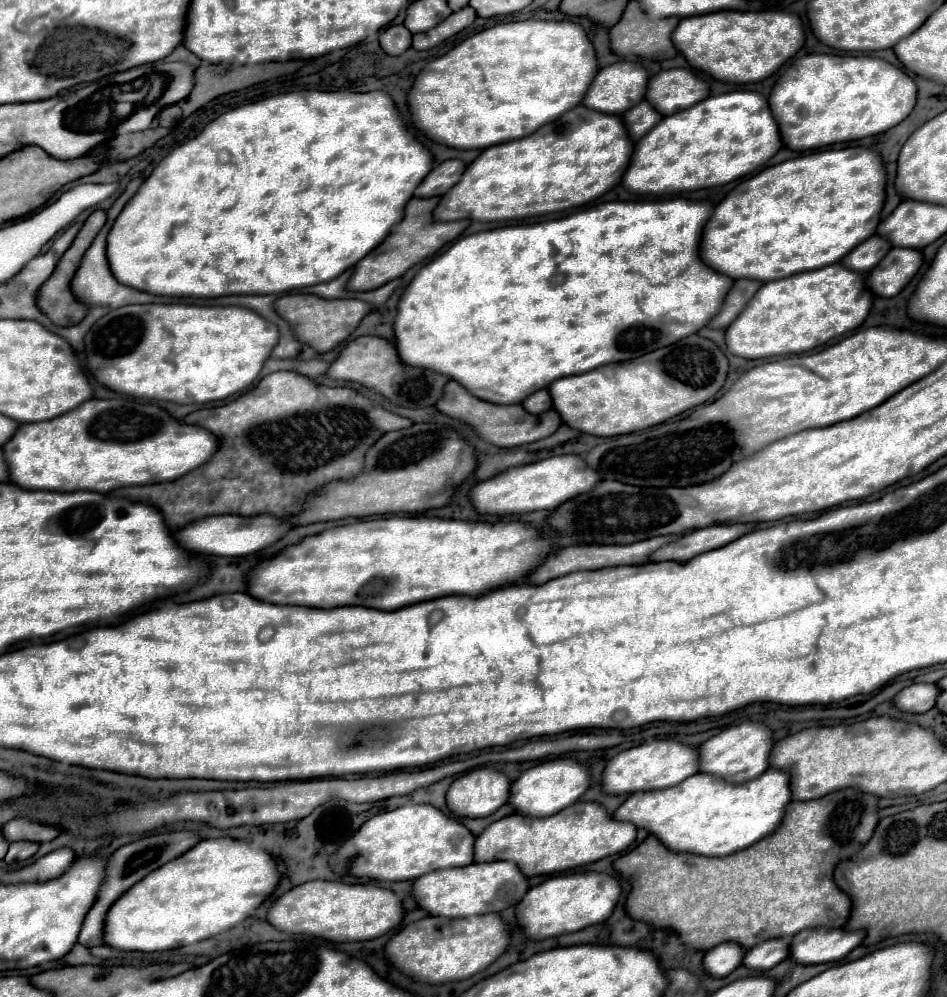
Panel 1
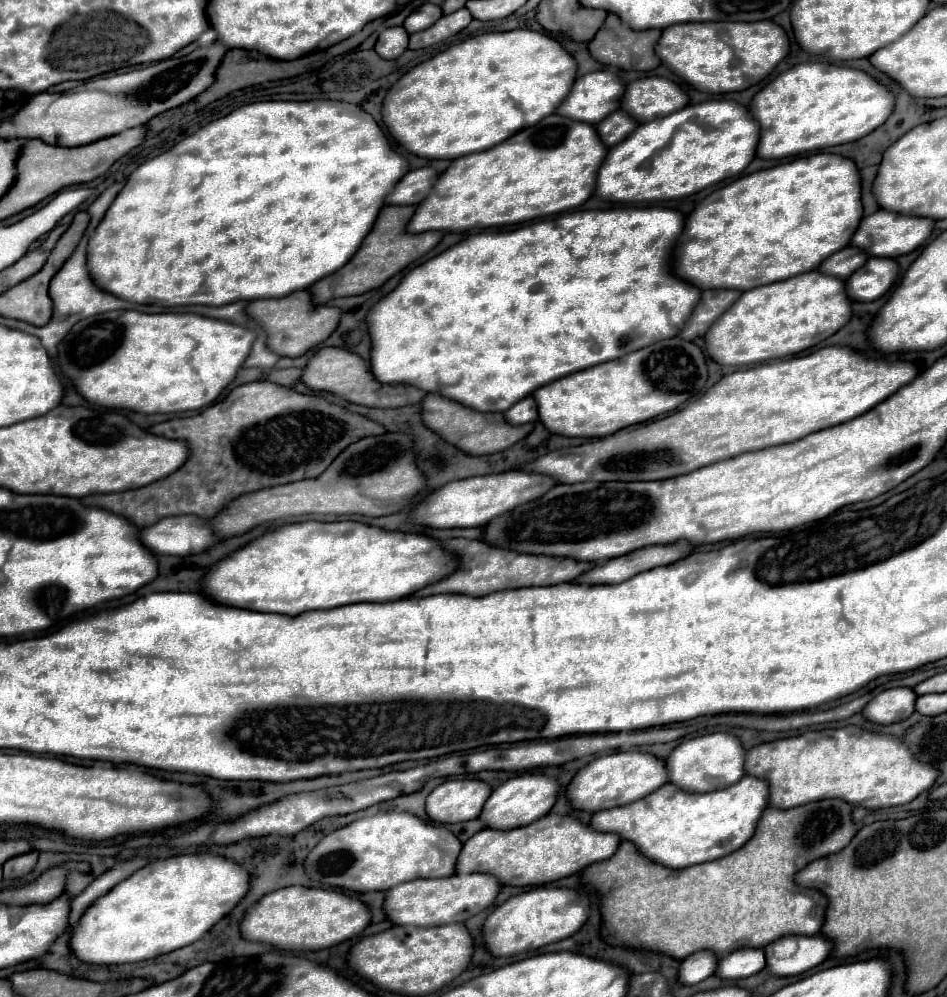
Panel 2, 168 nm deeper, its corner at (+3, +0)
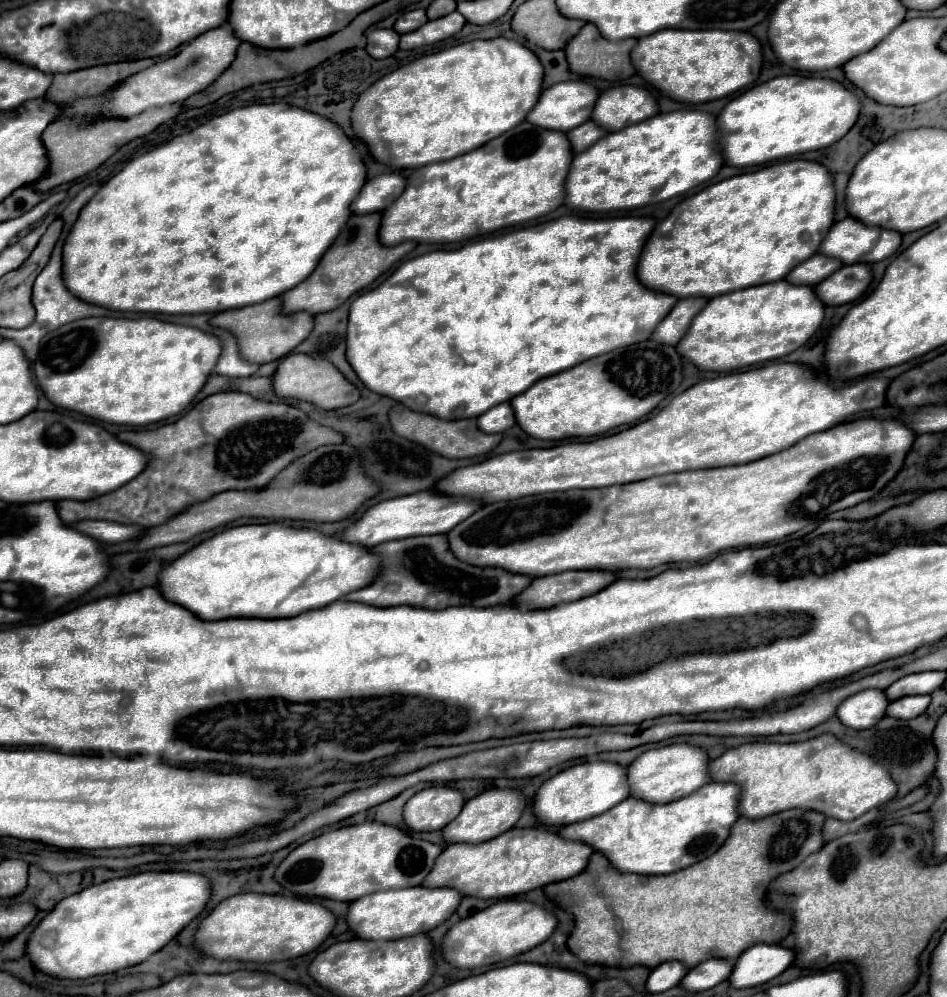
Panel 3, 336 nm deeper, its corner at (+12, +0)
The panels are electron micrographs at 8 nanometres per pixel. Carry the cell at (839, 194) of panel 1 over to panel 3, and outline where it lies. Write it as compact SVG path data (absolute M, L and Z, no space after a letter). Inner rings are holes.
M784 161L752 173L724 179L688 197L656 225L638 261L638 279L648 289L674 297L716 297L728 291L784 279L796 265L818 253L820 243L834 225L836 189L832 173L816 161Z

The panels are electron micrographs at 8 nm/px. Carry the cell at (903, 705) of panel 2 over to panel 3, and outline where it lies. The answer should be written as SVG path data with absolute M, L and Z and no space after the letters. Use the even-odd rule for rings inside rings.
M866 689L848 699L844 699L836 711L838 719L850 729L870 729L882 717L886 717L886 709L890 699L880 689Z

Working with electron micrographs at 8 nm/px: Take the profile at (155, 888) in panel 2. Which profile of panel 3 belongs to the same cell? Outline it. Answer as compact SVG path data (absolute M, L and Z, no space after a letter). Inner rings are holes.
M144 871L92 885L62 899L36 927L28 941L28 957L40 971L64 979L84 979L146 961L152 953L168 945L192 919L196 919L212 897L212 883L200 873L188 871Z

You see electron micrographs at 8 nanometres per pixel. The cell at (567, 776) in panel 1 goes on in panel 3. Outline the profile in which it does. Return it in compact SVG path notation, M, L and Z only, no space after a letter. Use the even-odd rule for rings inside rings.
M486 789L484 793L470 799L462 813L452 823L448 823L448 827L444 827L444 839L450 843L478 843L494 839L516 825L524 813L524 807L524 793L518 789Z

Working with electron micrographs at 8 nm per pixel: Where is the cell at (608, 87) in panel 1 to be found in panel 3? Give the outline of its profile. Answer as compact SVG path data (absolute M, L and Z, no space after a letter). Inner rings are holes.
M576 79L556 83L544 89L544 95L540 95L540 103L536 103L532 115L528 115L528 121L536 127L566 133L590 119L596 99L598 91L588 81Z

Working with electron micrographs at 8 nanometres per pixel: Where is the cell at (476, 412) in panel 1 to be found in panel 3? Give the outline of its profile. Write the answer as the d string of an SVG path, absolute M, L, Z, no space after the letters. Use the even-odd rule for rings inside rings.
M396 403L390 411L390 423L396 435L406 437L414 443L420 443L424 447L428 447L430 451L436 451L438 455L450 457L450 459L464 459L464 457L476 457L476 455L484 455L490 453L502 439L500 433L496 435L488 435L482 433L476 425L476 419L458 419L458 421L446 421L428 413L418 413L408 409L402 403Z

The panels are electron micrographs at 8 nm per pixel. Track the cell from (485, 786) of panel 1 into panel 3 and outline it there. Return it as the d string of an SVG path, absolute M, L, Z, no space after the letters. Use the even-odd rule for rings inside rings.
M426 787L404 805L404 821L412 831L438 831L460 815L464 803L456 787Z

